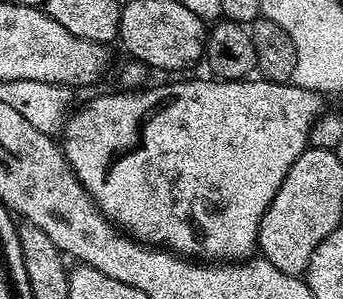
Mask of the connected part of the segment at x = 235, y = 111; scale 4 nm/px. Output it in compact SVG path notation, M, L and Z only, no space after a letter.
M214 77L207 78L186 79L183 83L170 83L167 87L118 89L115 95L96 96L91 103L84 104L74 116L71 114L65 120L66 160L86 192L94 198L99 211L129 238L158 249L172 251L175 255L189 257L194 261L246 261L255 254L253 251L259 246L262 218L270 208L270 202L288 177L292 165L308 150L315 118L323 110L322 103L318 100L321 98L313 91L305 91L304 88L290 83L272 83L265 77L249 77L230 82L219 81Z

